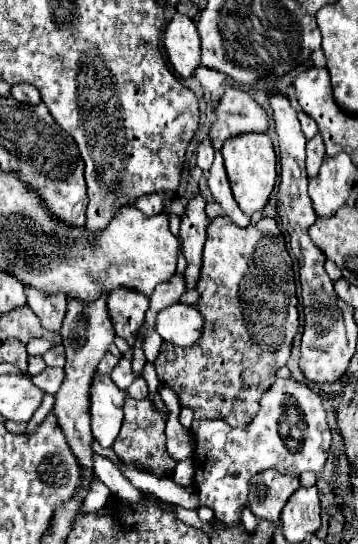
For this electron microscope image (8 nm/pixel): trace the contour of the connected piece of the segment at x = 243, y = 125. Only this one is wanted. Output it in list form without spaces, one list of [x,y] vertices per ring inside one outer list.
[[[229,88],[217,106],[217,122],[211,126],[211,140],[215,150],[221,150],[223,142],[247,134],[247,132],[267,132],[269,116],[267,112],[243,90]]]

